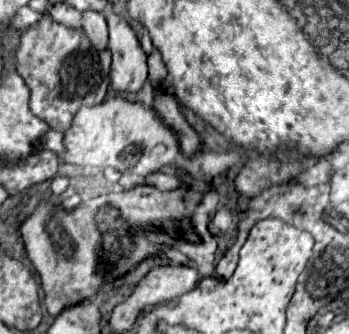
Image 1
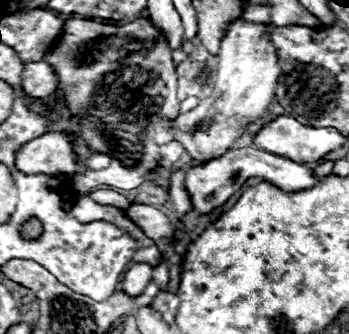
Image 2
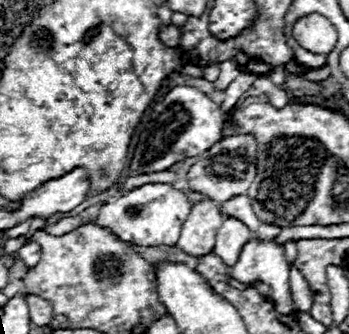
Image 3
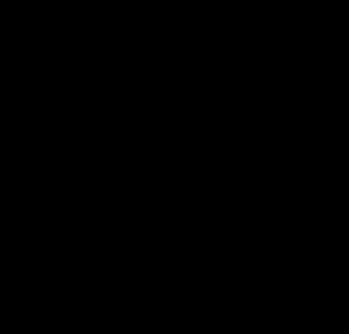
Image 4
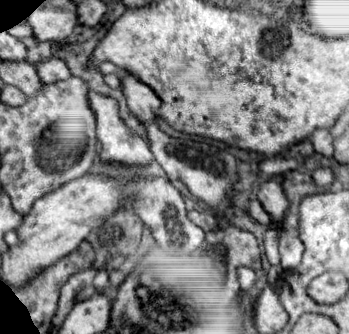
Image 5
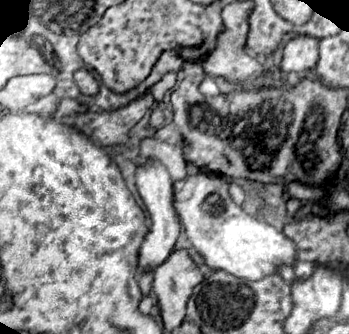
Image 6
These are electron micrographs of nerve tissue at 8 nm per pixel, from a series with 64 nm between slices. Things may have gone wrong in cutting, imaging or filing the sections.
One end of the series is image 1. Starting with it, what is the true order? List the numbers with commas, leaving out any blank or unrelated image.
1, 6, 2, 5, 3

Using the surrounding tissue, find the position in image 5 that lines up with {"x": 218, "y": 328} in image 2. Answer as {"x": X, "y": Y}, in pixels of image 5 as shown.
{"x": 311, "y": 85}

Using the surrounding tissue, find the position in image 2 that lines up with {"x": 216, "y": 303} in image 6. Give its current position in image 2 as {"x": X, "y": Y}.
{"x": 313, "y": 98}

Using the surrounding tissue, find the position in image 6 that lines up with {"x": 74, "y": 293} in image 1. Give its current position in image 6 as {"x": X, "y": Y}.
{"x": 318, "y": 106}

